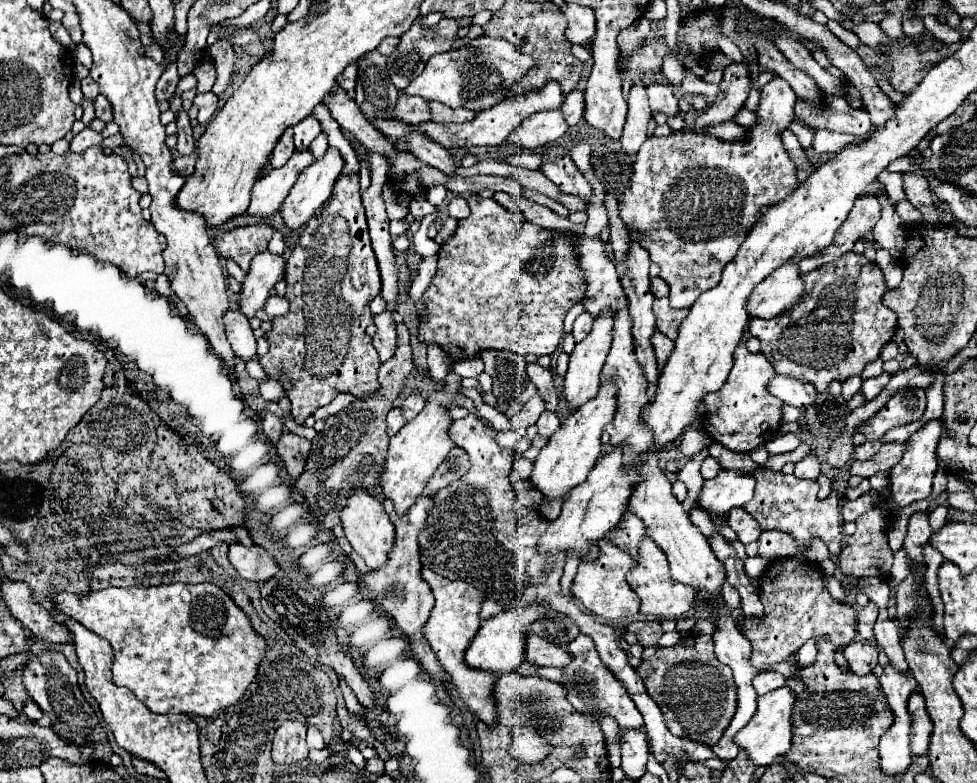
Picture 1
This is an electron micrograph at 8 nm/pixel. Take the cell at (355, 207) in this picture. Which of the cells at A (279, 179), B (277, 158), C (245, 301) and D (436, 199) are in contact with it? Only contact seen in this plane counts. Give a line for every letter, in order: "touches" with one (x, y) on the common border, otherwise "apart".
A: apart
B: apart
C: touches (285, 270)
D: apart

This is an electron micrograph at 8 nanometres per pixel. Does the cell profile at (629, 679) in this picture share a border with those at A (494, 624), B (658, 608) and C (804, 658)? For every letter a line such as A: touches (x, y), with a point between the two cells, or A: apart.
A: touches (521, 607)
B: apart
C: apart

